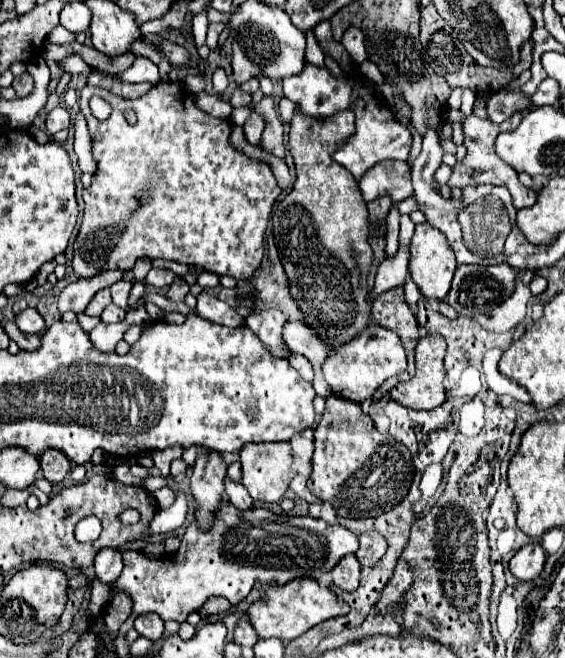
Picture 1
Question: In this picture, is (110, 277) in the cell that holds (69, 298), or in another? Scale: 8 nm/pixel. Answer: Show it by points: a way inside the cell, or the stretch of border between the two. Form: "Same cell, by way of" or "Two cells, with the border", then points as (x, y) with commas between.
Same cell, by way of (88, 290)

